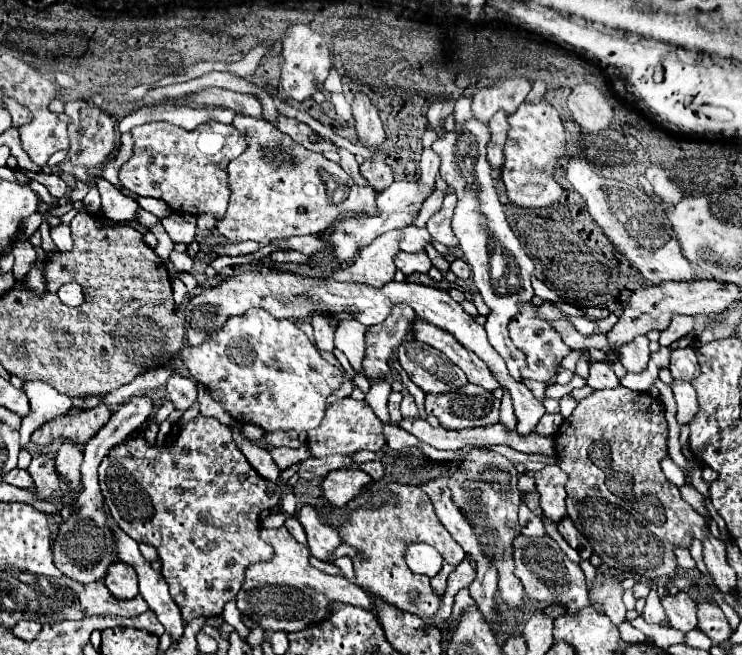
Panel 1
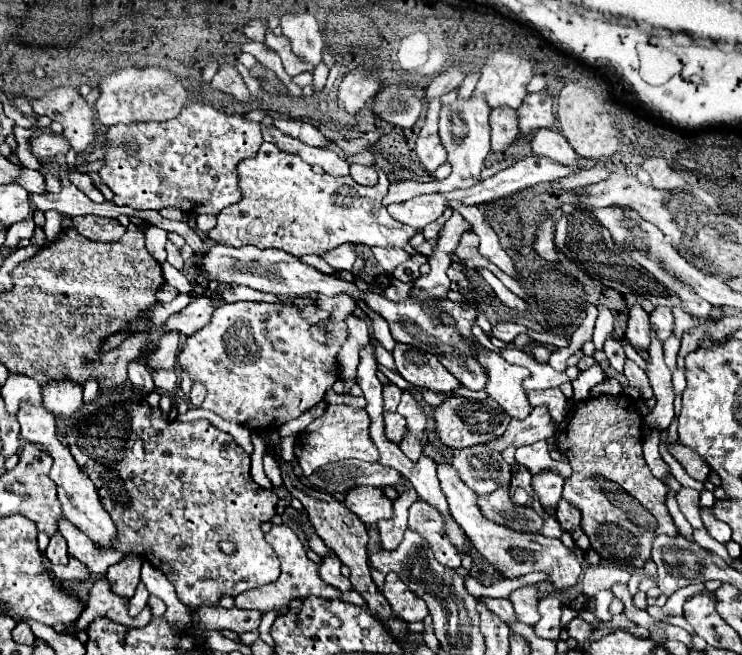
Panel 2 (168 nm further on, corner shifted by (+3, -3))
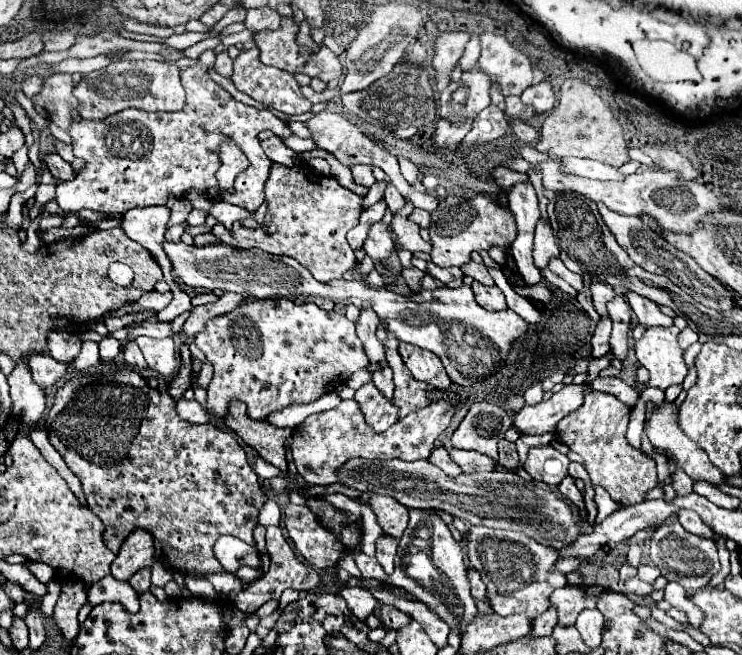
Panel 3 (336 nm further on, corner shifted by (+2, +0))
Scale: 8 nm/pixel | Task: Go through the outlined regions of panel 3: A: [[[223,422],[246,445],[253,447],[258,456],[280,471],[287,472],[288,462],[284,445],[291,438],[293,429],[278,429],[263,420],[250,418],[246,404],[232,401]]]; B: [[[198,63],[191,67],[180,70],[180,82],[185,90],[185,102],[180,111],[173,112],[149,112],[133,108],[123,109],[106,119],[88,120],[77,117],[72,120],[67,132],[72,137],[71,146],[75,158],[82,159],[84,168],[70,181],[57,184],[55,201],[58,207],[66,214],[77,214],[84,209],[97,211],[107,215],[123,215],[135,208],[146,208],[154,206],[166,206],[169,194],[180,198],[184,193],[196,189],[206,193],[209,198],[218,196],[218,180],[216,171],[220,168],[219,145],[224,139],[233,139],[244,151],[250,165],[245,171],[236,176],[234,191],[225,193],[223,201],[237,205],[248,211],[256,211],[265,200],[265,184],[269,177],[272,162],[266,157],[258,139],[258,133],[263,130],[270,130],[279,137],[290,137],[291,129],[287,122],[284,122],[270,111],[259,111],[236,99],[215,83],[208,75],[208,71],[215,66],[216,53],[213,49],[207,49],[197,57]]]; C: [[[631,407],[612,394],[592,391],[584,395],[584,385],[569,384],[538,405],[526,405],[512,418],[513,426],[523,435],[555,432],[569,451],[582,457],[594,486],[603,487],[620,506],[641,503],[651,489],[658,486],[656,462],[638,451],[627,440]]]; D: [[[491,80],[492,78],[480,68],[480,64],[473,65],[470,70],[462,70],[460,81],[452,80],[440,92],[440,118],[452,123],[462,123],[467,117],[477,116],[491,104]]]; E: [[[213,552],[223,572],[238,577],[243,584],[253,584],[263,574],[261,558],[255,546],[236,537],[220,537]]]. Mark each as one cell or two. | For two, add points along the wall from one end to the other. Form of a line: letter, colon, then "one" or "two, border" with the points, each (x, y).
A: one
B: one
C: two, border (585, 395), (582, 404), (568, 413), (557, 424), (554, 429), (555, 431)
D: one
E: two, border (260, 568), (243, 565), (235, 575)

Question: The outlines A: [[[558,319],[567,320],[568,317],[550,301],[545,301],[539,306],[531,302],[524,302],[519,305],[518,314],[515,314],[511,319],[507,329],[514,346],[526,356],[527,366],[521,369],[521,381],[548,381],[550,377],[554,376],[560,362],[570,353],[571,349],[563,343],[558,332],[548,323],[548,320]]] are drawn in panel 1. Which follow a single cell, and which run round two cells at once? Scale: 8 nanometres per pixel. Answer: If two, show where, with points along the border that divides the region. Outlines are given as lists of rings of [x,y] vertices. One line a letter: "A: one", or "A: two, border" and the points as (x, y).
A: one

